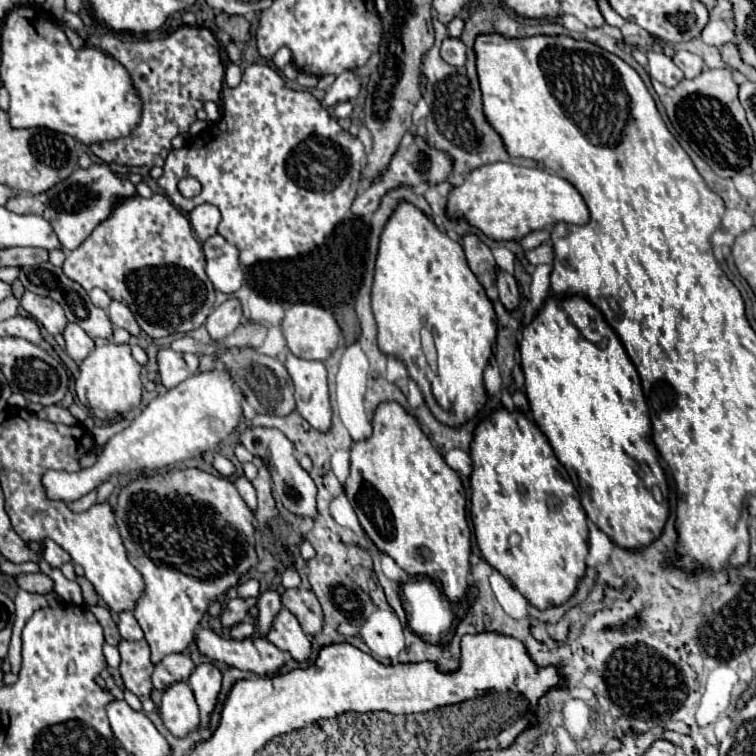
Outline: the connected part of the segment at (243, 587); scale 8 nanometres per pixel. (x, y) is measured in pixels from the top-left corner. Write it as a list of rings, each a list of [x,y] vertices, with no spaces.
[[[252,578],[238,586],[240,598],[258,598],[258,592],[260,592],[260,584],[258,584],[258,580],[252,580]]]

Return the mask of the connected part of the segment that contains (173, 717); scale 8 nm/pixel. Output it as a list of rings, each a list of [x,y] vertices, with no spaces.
[[[176,682],[164,690],[160,714],[162,714],[164,726],[176,738],[184,738],[192,730],[196,730],[200,724],[198,704],[186,682]]]

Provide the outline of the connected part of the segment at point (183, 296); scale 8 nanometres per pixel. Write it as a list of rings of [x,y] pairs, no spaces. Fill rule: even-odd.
[[[156,194],[152,198],[136,196],[120,202],[112,210],[112,216],[100,222],[88,240],[66,256],[62,270],[68,272],[68,278],[78,282],[86,292],[98,286],[112,300],[130,306],[142,332],[152,338],[186,334],[194,328],[200,328],[214,304],[214,286],[204,270],[204,252],[196,242],[186,216],[176,210],[164,194]]]

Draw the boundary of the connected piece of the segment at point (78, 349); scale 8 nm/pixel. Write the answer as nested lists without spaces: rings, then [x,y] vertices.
[[[76,324],[66,326],[64,340],[66,340],[66,352],[76,364],[80,364],[94,350],[92,338],[82,328],[76,328]]]

